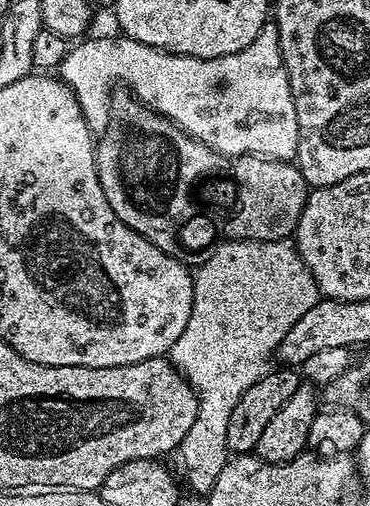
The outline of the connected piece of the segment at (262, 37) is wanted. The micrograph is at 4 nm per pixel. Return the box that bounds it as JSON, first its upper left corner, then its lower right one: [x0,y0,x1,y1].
[57,20,299,161]

